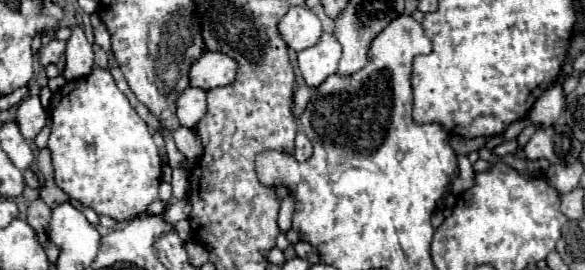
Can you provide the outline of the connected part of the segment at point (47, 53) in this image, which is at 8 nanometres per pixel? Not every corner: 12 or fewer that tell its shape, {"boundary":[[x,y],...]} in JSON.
{"boundary":[[50,40],[38,54],[42,66],[56,64],[66,42]]}

